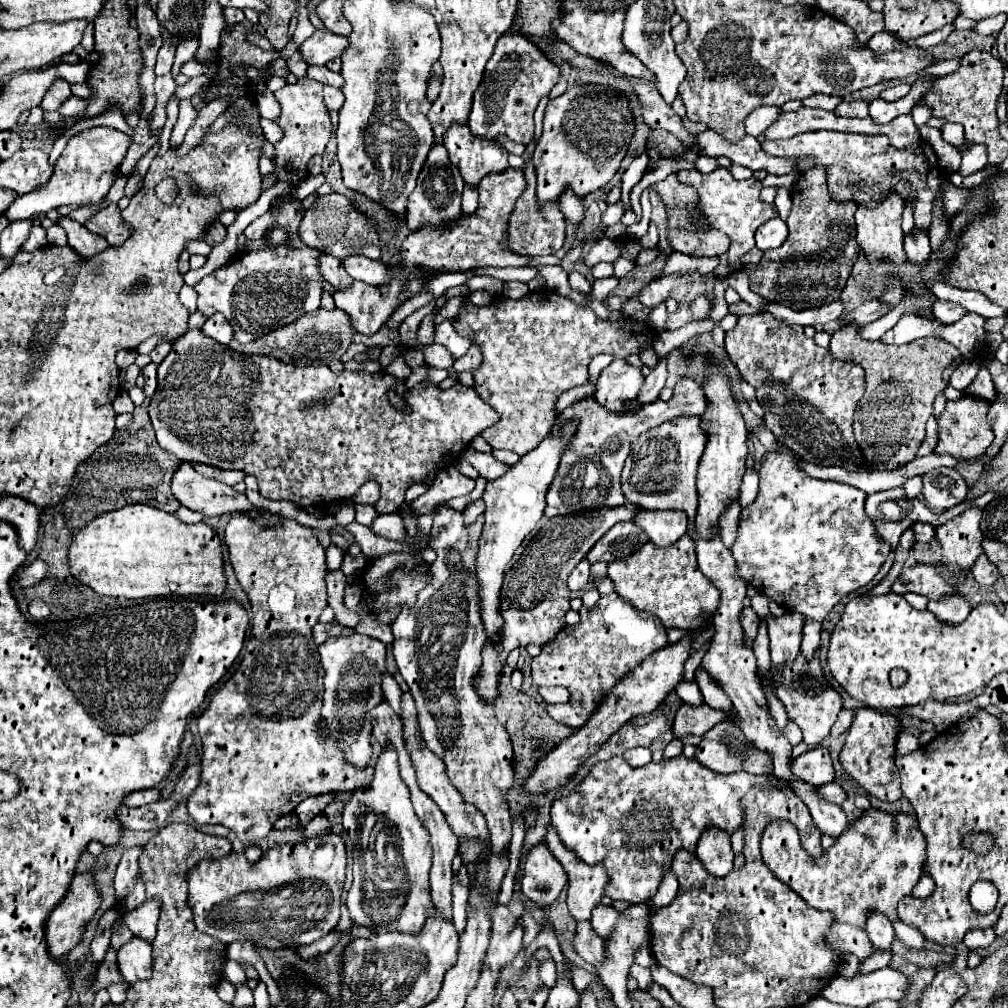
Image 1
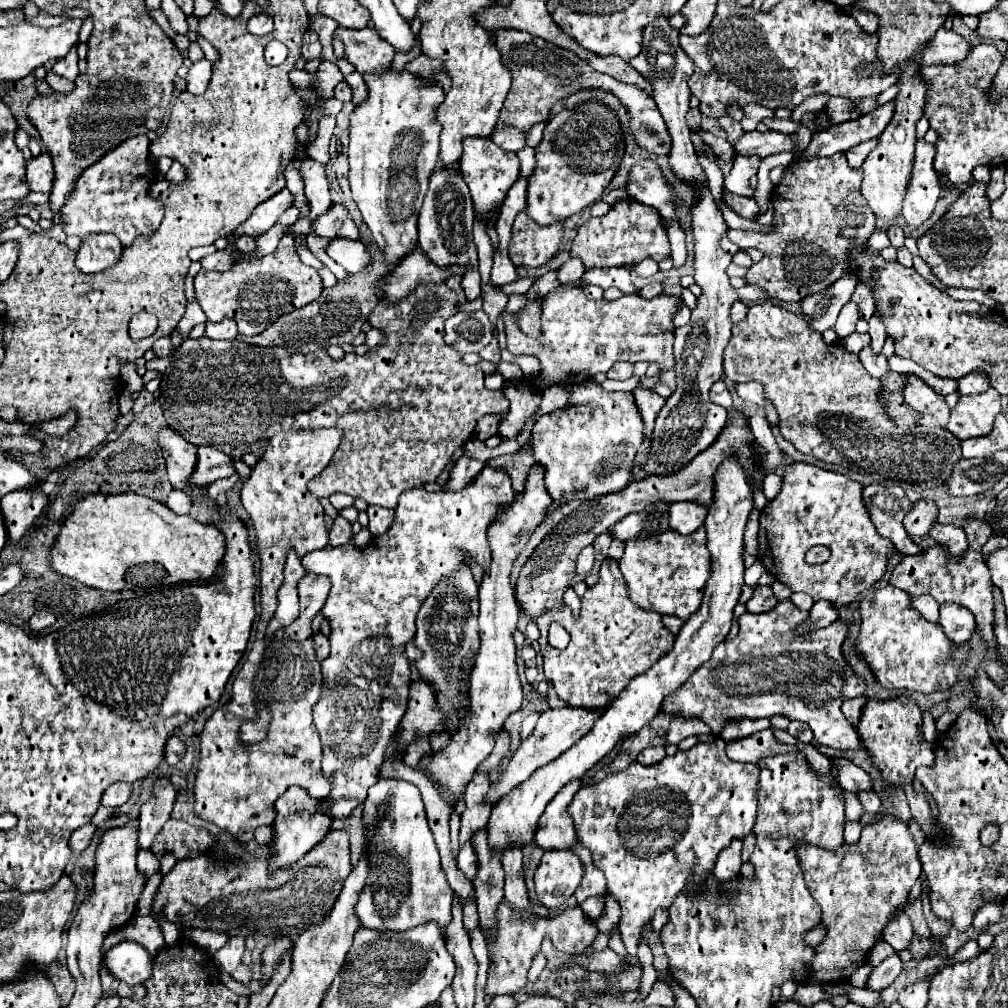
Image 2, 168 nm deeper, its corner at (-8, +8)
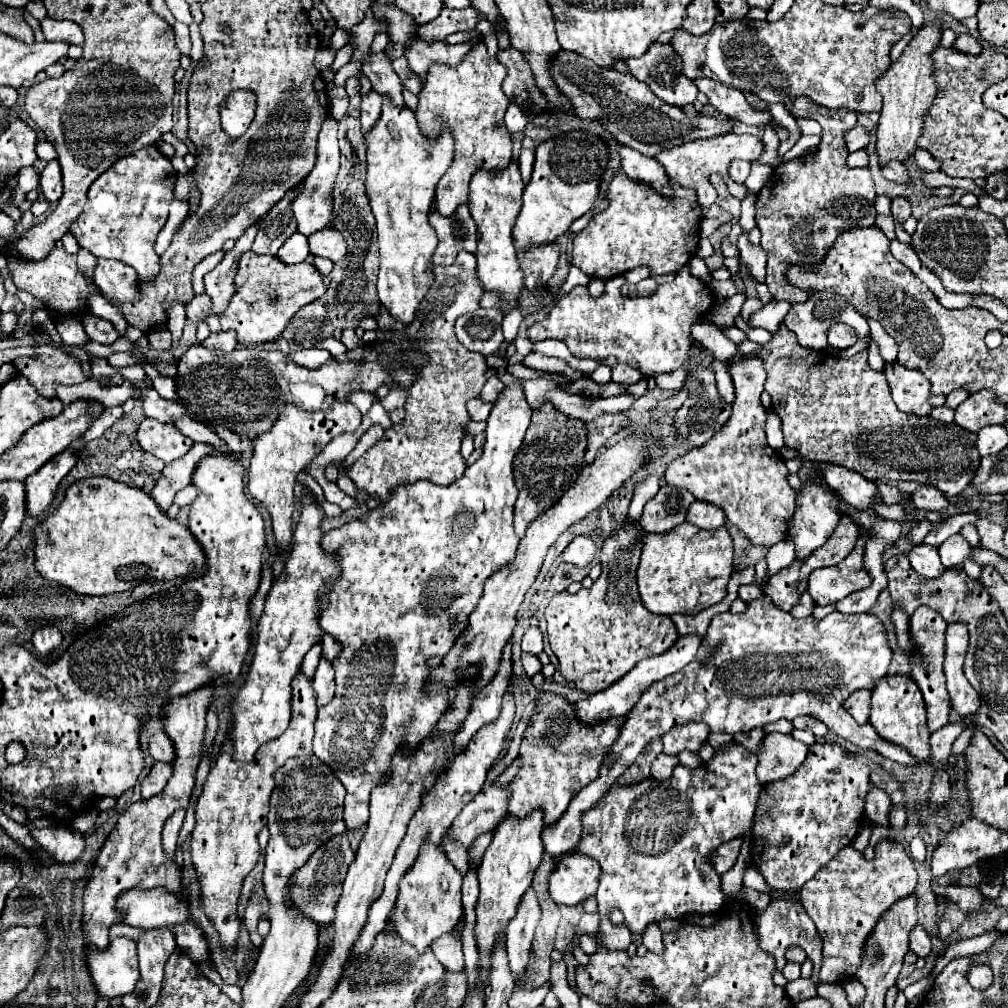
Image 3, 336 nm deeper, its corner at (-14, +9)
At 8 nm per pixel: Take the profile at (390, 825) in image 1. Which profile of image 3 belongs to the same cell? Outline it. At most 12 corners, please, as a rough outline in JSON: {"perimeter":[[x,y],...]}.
{"perimeter":[[425,842],[387,922],[421,954],[463,916],[461,874]]}

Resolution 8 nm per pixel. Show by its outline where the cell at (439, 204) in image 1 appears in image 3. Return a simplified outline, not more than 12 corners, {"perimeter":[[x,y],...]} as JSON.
{"perimeter":[[433,206],[439,238],[433,264],[451,264],[459,250],[477,252],[477,226],[467,206],[451,218]]}

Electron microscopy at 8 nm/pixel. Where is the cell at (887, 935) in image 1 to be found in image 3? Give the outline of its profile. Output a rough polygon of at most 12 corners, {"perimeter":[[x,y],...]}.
{"perimeter":[[921,924],[909,934],[909,948],[925,958],[931,938]]}

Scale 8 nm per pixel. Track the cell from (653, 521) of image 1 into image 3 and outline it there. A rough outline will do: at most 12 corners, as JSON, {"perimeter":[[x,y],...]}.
{"perimeter":[[695,500],[687,518],[697,528],[719,528],[725,514],[709,502]]}

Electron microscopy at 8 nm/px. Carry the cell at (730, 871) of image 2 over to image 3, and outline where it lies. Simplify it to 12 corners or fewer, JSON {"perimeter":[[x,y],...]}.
{"perimeter":[[733,838],[715,850],[715,870],[725,874],[733,868],[741,838]]}

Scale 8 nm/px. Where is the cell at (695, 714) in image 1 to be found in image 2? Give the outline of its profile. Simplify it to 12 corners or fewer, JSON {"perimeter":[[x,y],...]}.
{"perimeter":[[675,717],[665,743],[679,745],[689,735],[709,733],[701,719]]}

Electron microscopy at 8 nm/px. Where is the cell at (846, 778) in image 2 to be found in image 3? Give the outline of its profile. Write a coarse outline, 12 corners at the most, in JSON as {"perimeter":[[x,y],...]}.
{"perimeter":[[871,786],[865,798],[865,816],[887,824],[889,794]]}

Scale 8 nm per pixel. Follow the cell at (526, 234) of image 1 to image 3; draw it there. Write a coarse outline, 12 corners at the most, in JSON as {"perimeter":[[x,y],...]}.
{"perimeter":[[559,244],[521,250],[525,286],[547,288],[559,260]]}

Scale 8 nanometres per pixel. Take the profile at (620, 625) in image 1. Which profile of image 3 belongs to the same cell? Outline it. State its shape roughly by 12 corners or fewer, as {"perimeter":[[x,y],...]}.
{"perimeter":[[637,526],[545,620],[559,672],[597,694],[679,638],[637,592]]}

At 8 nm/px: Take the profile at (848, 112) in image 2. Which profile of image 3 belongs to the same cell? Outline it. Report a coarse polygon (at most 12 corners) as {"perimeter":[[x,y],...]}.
{"perimeter":[[797,98],[815,154],[757,194],[775,300],[805,302],[791,266],[819,266],[843,230],[875,224],[869,168],[849,168],[851,110]]}

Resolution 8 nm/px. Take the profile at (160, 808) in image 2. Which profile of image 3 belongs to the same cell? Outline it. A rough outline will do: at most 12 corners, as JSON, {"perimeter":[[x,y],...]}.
{"perimeter":[[155,762],[151,774],[141,782],[143,798],[159,794],[173,766]]}

